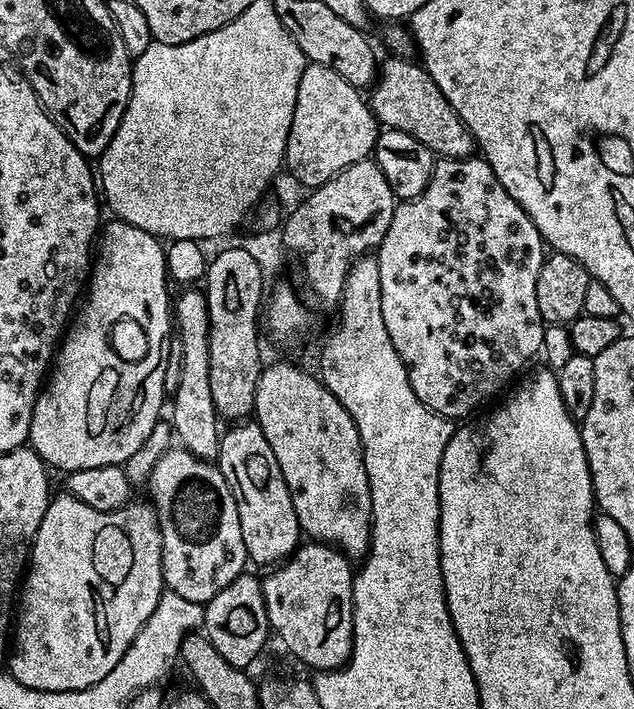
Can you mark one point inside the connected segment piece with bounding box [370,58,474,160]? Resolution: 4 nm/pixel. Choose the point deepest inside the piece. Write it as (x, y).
(404, 97)

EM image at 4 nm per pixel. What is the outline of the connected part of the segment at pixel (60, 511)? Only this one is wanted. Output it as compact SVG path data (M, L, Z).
M53 495L49 499L46 514L38 526L36 537L31 542L30 559L22 576L22 587L18 592L18 611L14 616L14 651L7 657L7 671L11 676L22 682L22 686L39 692L86 690L96 682L102 682L102 678L106 678L106 674L110 674L110 670L118 666L122 654L126 654L126 650L134 642L134 638L140 633L166 591L164 570L160 567L160 530L153 509L147 503L144 505L128 502L111 512L99 512L96 508L81 504L75 498L64 496Z

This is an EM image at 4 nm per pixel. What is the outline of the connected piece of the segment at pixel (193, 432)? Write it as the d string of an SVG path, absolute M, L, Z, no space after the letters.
M184 290L174 300L174 332L180 335L180 377L176 380L176 397L171 397L172 428L180 435L185 449L193 456L212 458L219 453L216 432L218 413L210 394L210 348L208 346L208 304L203 291Z

